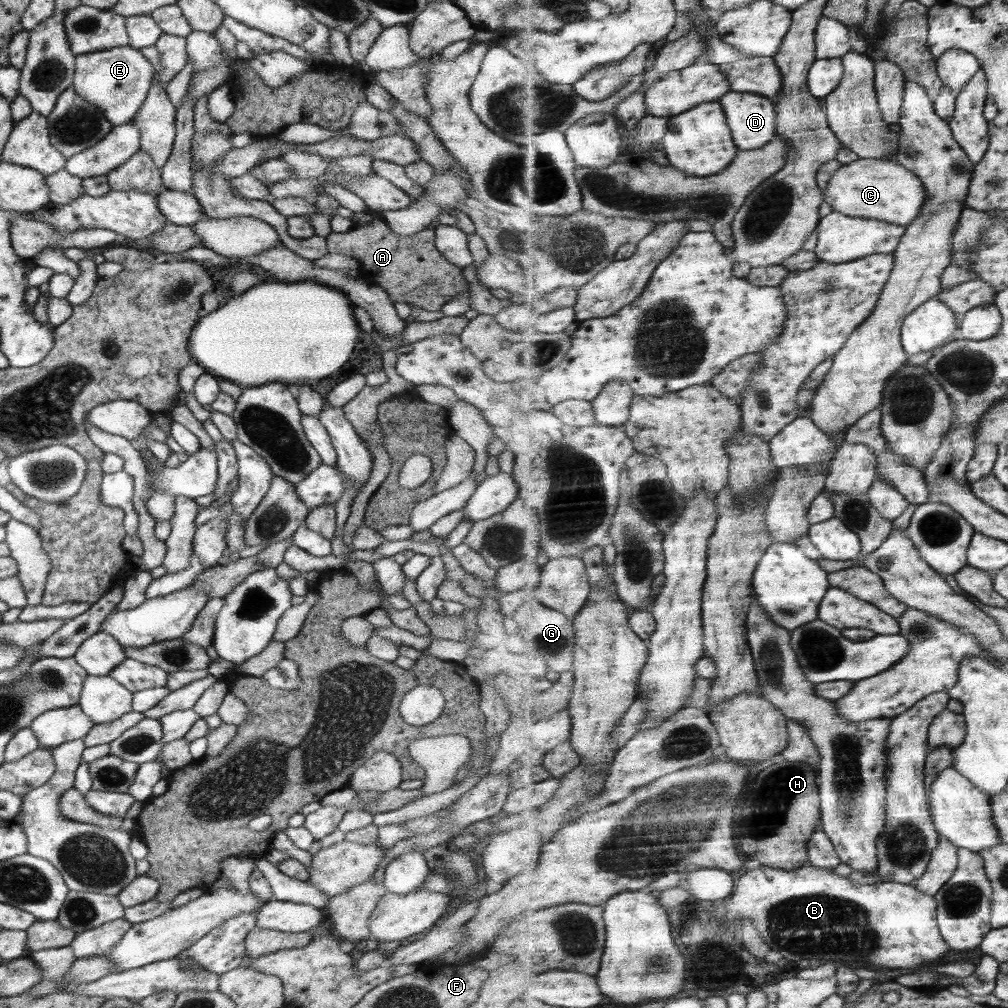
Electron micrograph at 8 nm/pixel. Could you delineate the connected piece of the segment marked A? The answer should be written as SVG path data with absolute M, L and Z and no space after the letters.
M378 213L378 217L374 221L370 221L364 226L354 224L351 229L342 233L332 231L326 237L326 240L327 249L330 253L342 253L358 259L362 278L367 283L383 288L392 302L405 302L430 312L436 312L441 310L442 306L450 299L453 299L456 294L468 289L468 278L470 276L465 270L454 266L449 260L443 258L442 253L438 252L438 249L435 247L434 236L435 231L429 227L411 235L399 235L382 220Z

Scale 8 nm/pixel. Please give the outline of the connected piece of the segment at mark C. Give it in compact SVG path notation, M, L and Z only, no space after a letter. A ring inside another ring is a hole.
M859 158L842 166L832 177L825 192L825 201L834 211L848 216L873 218L908 226L921 215L928 195L921 177L897 160Z

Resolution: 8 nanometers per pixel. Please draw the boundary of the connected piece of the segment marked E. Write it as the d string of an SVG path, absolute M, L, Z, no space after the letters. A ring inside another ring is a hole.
M128 44L76 56L73 87L86 102L97 106L106 120L116 127L133 120L148 94L154 74L153 64L139 49Z

